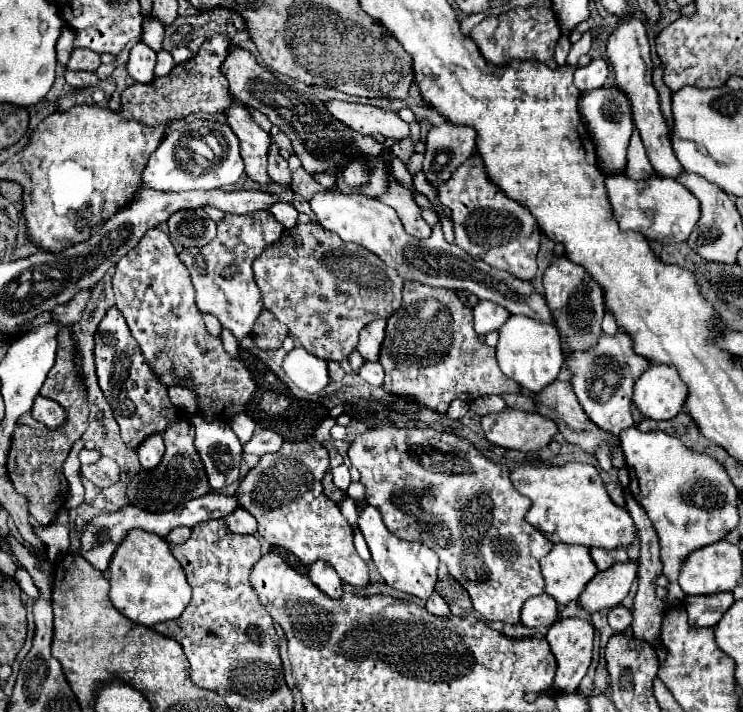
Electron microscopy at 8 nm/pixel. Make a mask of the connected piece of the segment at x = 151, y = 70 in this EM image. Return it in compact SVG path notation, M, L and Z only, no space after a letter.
M137 42L131 48L131 56L129 56L129 62L127 62L127 72L131 74L131 78L135 82L151 84L151 80L155 78L155 60L157 60L155 50L151 50L145 42Z

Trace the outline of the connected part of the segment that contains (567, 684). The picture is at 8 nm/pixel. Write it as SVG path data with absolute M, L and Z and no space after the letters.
M561 618L549 628L545 638L557 660L553 692L575 692L591 664L593 624L581 618Z

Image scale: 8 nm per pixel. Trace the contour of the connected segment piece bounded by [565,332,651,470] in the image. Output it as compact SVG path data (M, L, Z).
M617 332L613 336L603 334L599 338L599 344L595 344L595 352L579 352L579 356L571 356L567 362L569 370L569 382L573 386L573 392L587 414L587 418L603 432L611 434L611 440L607 444L599 444L595 448L595 460L599 462L601 470L611 470L611 456L613 450L619 446L619 434L625 428L633 428L633 416L631 416L631 396L635 380L649 368L649 360L645 356L639 356L635 352L635 344L631 342L631 336L627 332Z

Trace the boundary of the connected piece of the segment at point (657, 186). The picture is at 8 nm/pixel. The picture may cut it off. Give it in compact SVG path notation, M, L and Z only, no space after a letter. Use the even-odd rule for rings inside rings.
M625 174L605 178L607 196L611 202L611 214L617 220L623 232L639 232L647 240L667 242L685 242L699 220L699 202L695 196L673 178L649 178L649 180L631 180Z

